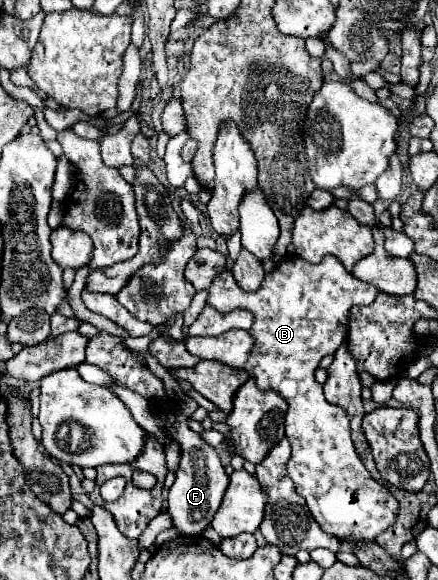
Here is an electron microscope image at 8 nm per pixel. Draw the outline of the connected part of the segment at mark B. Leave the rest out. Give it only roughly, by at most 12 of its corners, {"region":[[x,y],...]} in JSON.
{"region":[[292,257],[255,293],[245,371],[289,403],[287,473],[321,529],[375,541],[399,515],[347,411],[315,381],[377,287],[337,257]]}

